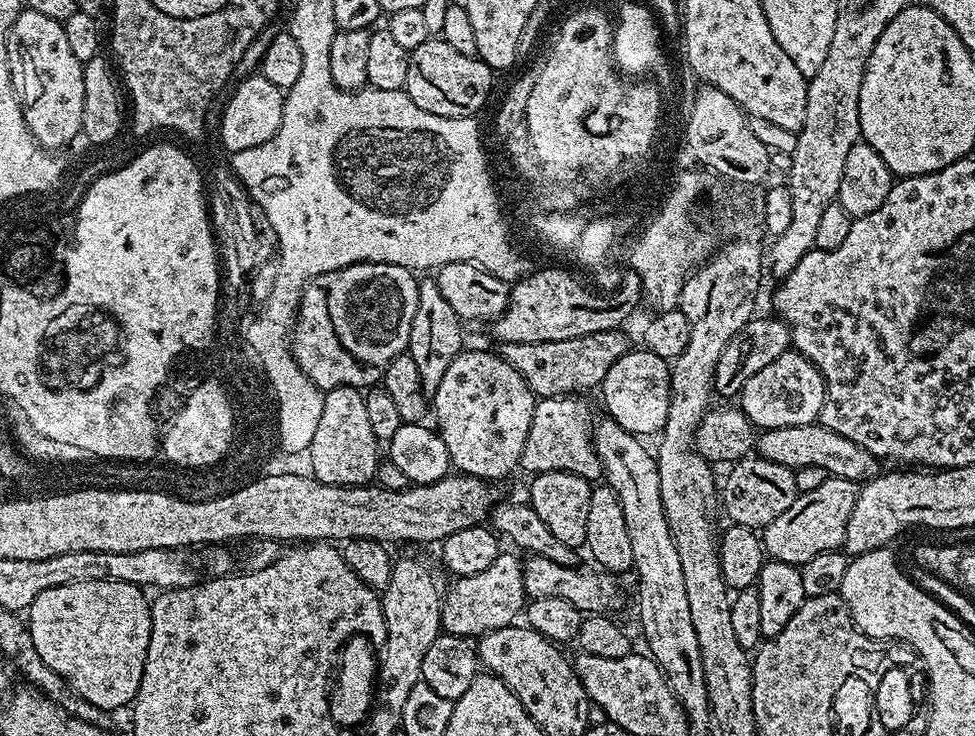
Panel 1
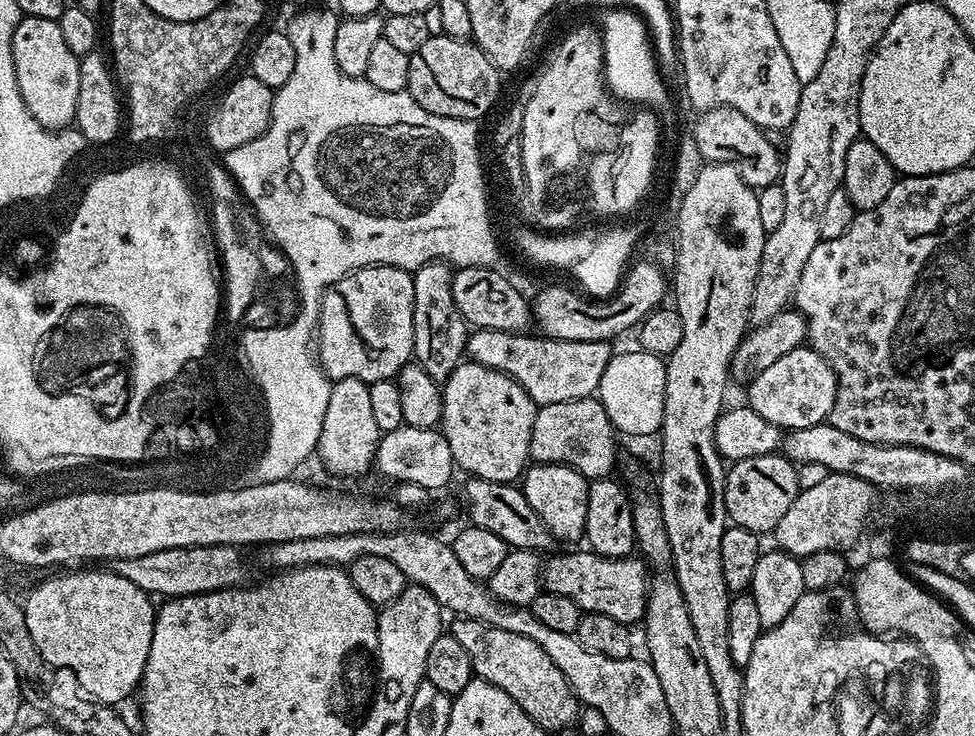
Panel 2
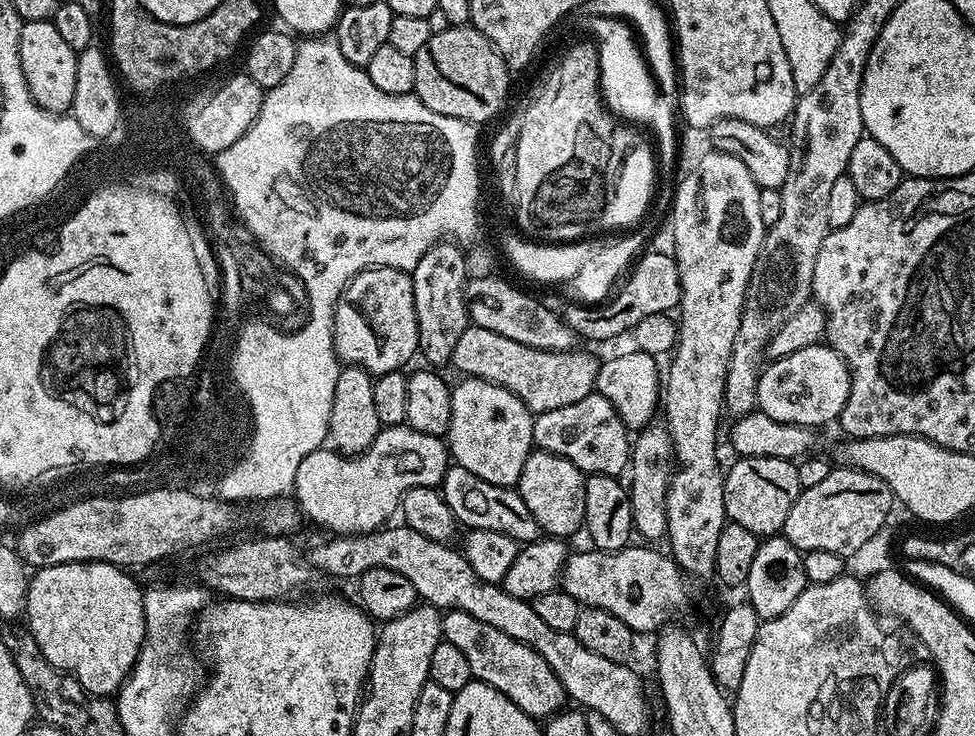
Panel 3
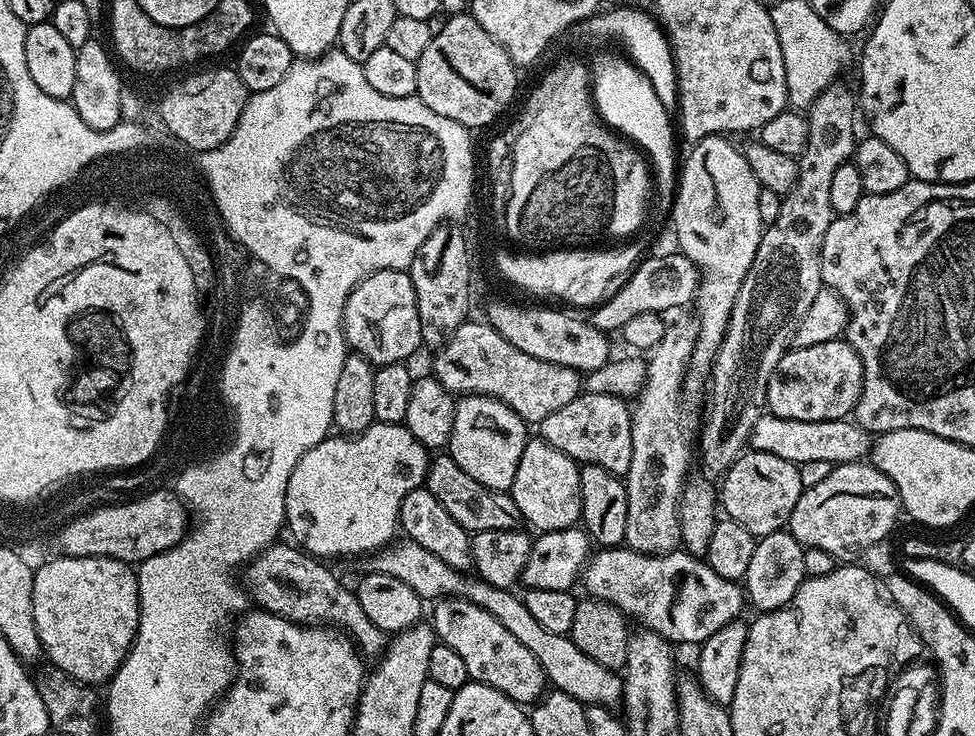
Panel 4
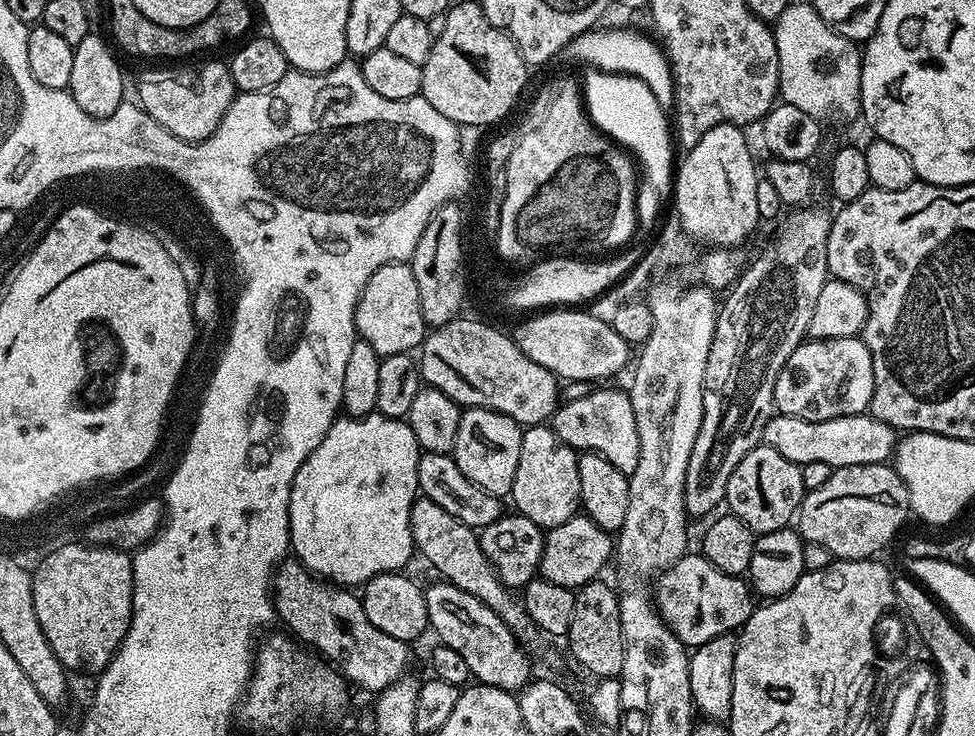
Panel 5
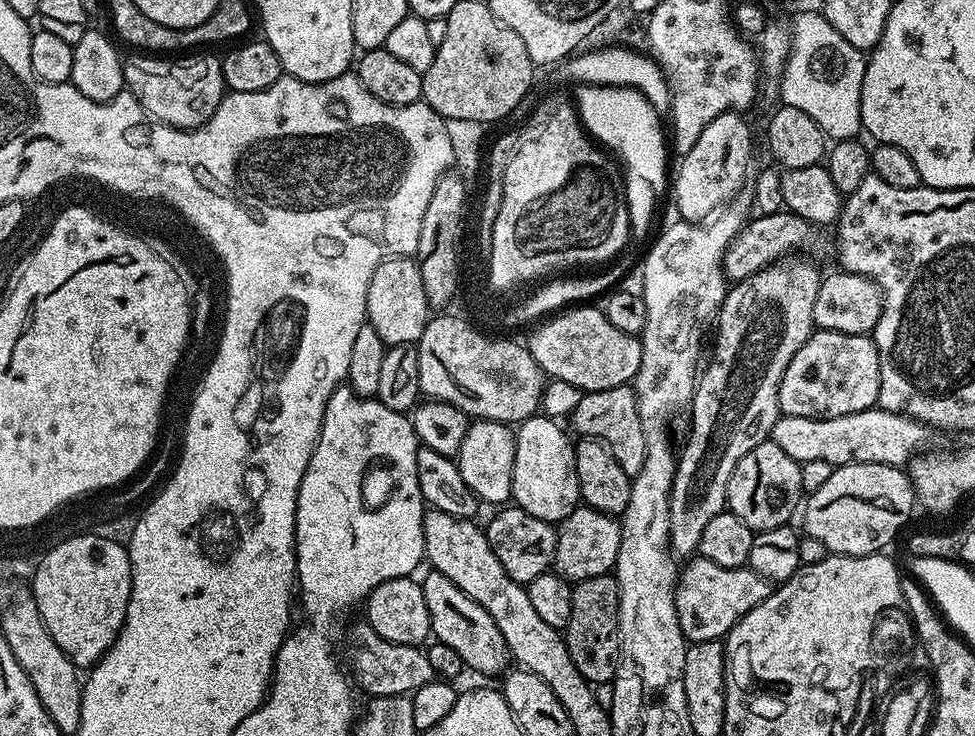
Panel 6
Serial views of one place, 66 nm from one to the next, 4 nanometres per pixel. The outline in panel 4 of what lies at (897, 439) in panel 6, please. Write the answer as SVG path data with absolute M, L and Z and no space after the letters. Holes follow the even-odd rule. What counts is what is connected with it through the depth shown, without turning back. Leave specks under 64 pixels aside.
M765 414L758 418L750 437L750 444L757 452L786 458L786 462L797 466L806 462L830 462L835 466L863 461L871 453L873 439L873 433L861 428L859 424L848 418L802 422Z

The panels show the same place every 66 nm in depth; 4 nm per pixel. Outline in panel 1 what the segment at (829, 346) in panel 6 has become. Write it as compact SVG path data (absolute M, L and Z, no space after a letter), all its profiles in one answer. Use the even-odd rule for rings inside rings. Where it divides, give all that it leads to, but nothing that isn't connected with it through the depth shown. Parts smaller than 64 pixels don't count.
M795 350L783 352L770 366L758 370L746 381L738 397L738 407L757 429L802 426L817 419L824 405L824 379L810 361Z

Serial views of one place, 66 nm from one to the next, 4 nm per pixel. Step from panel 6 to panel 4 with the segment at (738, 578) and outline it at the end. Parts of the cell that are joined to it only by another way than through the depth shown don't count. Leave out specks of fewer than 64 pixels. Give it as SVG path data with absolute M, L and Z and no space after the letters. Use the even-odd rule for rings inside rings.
M604 546L593 551L585 564L582 573L582 588L589 597L610 602L619 612L633 621L641 620L643 627L650 632L659 632L665 640L673 645L703 644L710 634L722 630L726 622L737 619L741 615L744 604L746 608L746 593L737 581L718 578L714 570L699 556L691 556L689 552L677 550L661 556L647 556L635 552L627 546Z

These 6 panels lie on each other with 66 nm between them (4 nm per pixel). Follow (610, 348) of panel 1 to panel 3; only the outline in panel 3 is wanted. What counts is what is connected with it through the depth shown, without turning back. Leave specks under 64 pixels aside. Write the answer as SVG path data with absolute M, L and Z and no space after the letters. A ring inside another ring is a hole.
M469 326L454 346L451 367L460 371L461 377L477 376L480 380L494 382L509 388L534 414L546 410L558 410L558 406L570 406L582 402L596 387L601 361L588 352L547 352L529 344L514 342L514 338L502 338L494 330Z

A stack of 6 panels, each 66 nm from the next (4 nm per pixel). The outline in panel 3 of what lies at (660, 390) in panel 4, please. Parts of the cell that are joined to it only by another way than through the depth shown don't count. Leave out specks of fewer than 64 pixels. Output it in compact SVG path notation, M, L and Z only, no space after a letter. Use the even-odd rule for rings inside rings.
M648 426L639 433L640 436L630 444L630 495L632 497L632 526L637 537L645 536L645 541L660 542L668 534L668 518L666 512L666 498L668 487L672 481L674 471L674 453L672 439L667 427Z

